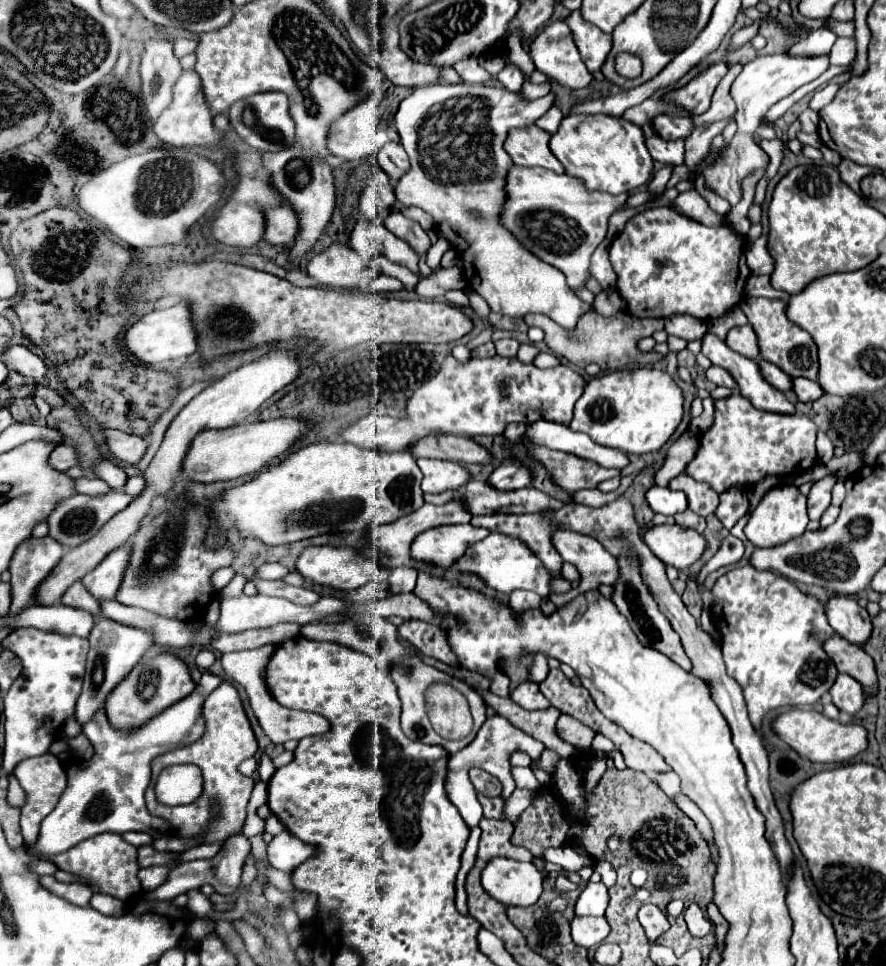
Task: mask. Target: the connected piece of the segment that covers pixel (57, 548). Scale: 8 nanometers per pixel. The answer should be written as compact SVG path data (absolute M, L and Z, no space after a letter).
M29 537L15 549L9 573L11 573L11 587L13 587L13 603L11 613L19 613L33 603L33 593L37 585L49 575L49 571L59 563L63 557L63 545L55 539L47 537Z

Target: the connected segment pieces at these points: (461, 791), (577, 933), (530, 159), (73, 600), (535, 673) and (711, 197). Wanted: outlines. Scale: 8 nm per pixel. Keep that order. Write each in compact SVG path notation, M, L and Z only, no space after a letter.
M495 714L495 716L487 717L487 721L483 723L483 727L479 729L477 737L473 739L473 743L469 743L465 749L457 751L451 759L449 759L449 773L447 773L447 795L449 799L453 801L453 805L459 809L461 817L465 820L468 827L478 826L478 822L481 817L478 817L478 798L474 788L471 788L471 782L469 780L469 769L471 767L481 767L485 769L487 773L499 777L501 785L503 785L503 791L501 791L501 799L507 801L509 795L515 791L515 781L513 781L513 775L511 775L511 765L509 765L509 755L513 751L525 751L533 763L539 763L541 759L541 753L543 753L543 743L535 741L533 737L525 735L521 729L514 727L503 716Z
M573 917L571 921L573 941L585 949L601 943L609 935L605 917Z
M537 125L511 129L505 141L505 149L521 167L545 167L557 173L565 173L565 167L549 149L549 139L551 135Z
M75 581L75 583L65 591L65 595L61 597L61 603L69 605L69 607L85 607L85 611L93 611L93 615L97 615L97 617L101 615L95 597L89 595L89 591L85 589L85 585L83 585L81 581Z
M535 655L533 657L533 665L529 669L529 679L541 683L549 673L549 667L547 667L547 657L545 655Z
M699 177L699 179L696 179L695 182L695 189L696 191L701 194L705 200L708 202L709 206L718 214L720 215L727 215L727 213L730 211L731 206L728 201L721 198L717 194L711 192L708 190L705 186L705 179L704 177Z

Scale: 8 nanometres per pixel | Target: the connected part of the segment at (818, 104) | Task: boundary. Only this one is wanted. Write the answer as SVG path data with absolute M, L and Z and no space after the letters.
M829 83L827 87L823 87L821 91L817 91L817 93L813 95L813 99L811 99L809 107L811 107L811 109L815 109L815 111L819 111L821 107L825 107L825 105L835 97L837 89L839 89L839 85L837 85L837 83Z

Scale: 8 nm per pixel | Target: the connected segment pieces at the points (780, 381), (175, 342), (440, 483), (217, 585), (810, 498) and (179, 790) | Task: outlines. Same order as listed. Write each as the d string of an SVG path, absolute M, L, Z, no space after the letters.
M761 359L759 361L759 369L761 369L761 375L767 379L769 385L773 385L775 389L779 391L789 391L791 389L791 377L785 375L779 367L775 367L773 363Z
M177 303L167 309L157 309L147 315L143 315L139 321L135 321L123 337L123 343L127 351L143 365L159 365L169 359L189 357L197 351L197 335L193 335L193 325L189 323L189 309L185 303Z
M417 459L417 465L423 473L421 489L427 493L441 493L447 489L459 489L467 485L469 473L453 461L433 461L433 459Z
M225 567L225 569L215 571L213 577L211 577L211 585L213 585L213 589L219 593L219 591L221 591L229 581L231 581L233 575L235 575L235 571L233 571L231 567Z
M825 477L817 483L813 483L809 495L807 495L807 511L809 511L809 519L811 521L819 521L819 517L823 515L823 511L829 507L831 503L831 487L835 485L835 477Z
M171 765L161 771L155 795L163 805L193 803L203 791L203 777L195 765Z

